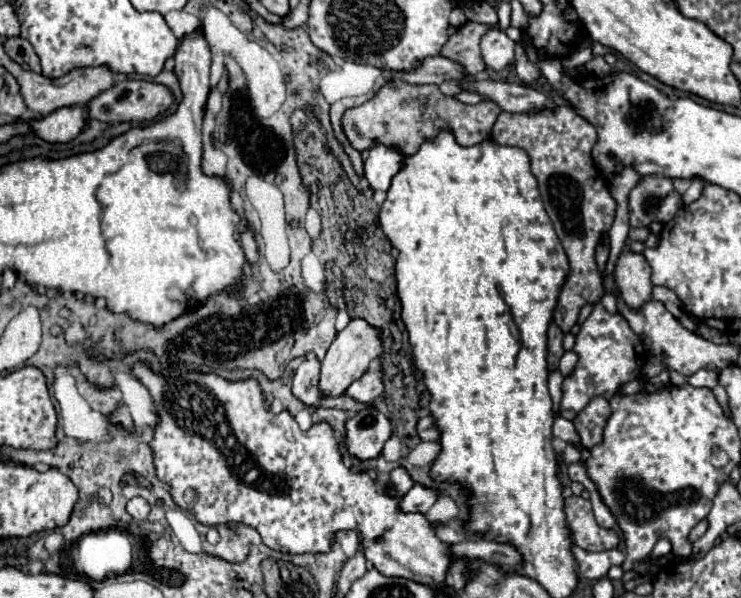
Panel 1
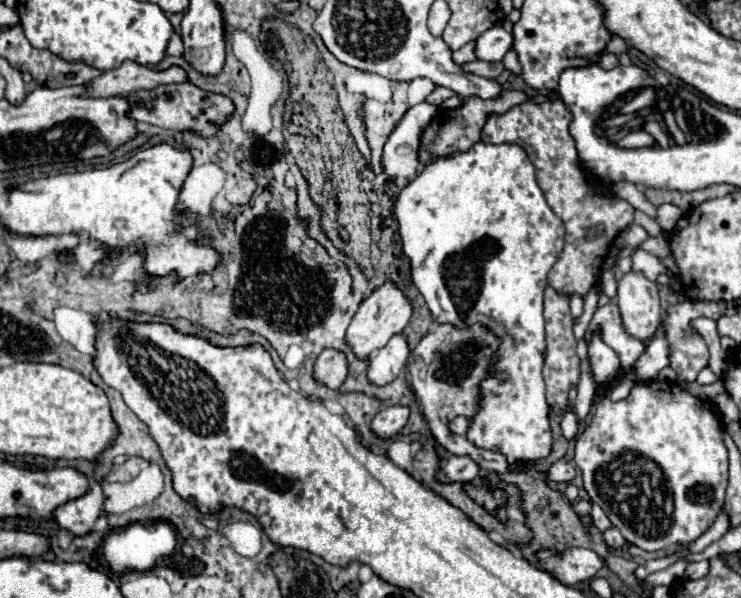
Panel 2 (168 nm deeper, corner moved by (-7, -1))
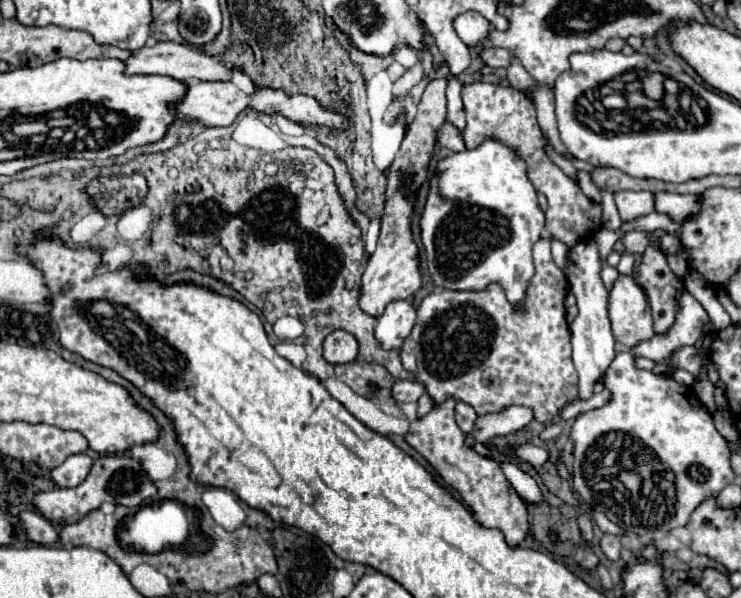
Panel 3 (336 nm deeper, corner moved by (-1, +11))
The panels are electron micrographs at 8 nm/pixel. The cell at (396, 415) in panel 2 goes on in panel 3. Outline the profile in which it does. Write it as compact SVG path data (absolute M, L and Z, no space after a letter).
M399 380L399 382L395 382L395 384L393 384L393 398L395 398L395 402L419 400L423 392L425 392L425 388L423 388L423 384L419 384L419 382Z

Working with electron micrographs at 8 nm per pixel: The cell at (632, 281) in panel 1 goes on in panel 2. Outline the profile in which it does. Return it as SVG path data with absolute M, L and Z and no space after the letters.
M641 272L623 274L615 296L617 306L619 306L619 298L621 298L621 320L623 320L625 332L629 332L633 338L641 342L649 342L661 324L661 304L659 304L659 292L655 282L647 280Z

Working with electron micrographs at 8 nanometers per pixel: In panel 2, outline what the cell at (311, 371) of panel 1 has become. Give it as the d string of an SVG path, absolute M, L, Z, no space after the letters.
M329 348L329 350L323 350L315 362L315 378L325 386L337 390L347 378L347 372L349 372L347 368L349 364L345 354L341 350Z

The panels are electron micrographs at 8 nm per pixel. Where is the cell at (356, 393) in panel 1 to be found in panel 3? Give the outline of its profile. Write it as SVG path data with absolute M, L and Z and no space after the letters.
M413 298L391 302L383 316L377 318L375 338L383 350L399 350L415 324Z

